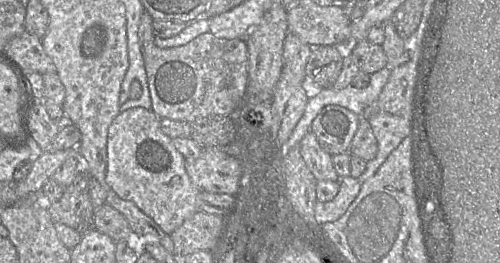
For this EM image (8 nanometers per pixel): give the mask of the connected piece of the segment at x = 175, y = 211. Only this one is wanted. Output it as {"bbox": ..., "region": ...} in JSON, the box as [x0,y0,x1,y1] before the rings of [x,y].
{"bbox":[106,107,200,235],"region":[[[143,107],[127,109],[113,119],[107,137],[106,183],[120,198],[135,203],[170,235],[196,212],[196,196],[200,191],[186,173],[185,158],[176,150],[172,139],[162,132],[160,119]]]}

